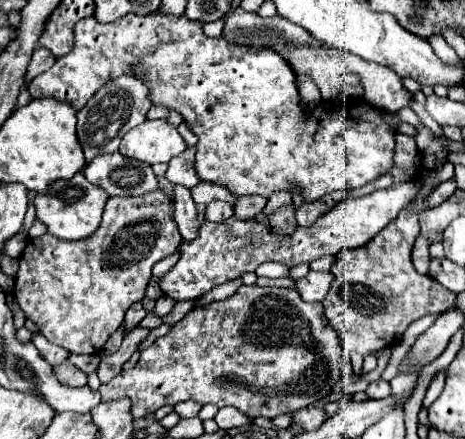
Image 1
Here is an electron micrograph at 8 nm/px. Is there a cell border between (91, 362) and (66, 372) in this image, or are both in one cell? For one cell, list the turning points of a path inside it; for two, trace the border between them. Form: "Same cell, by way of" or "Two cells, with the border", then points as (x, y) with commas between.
Two cells, with the border (69, 358), (69, 360), (76, 367), (79, 367), (79, 369), (81, 369), (86, 375), (88, 375)

